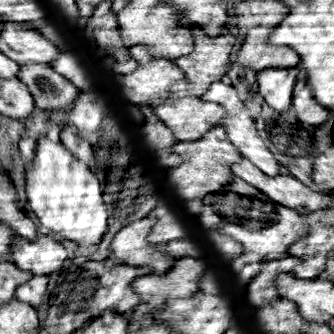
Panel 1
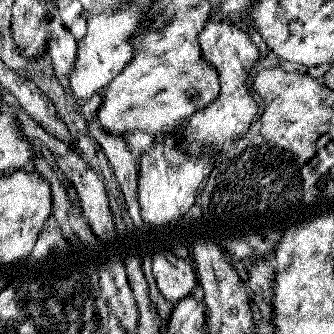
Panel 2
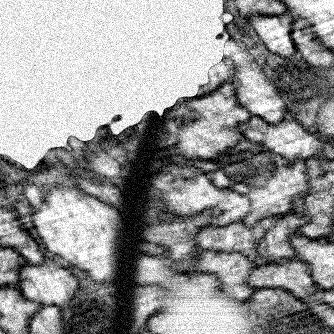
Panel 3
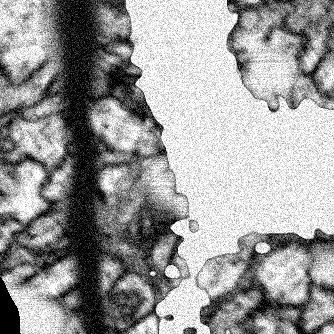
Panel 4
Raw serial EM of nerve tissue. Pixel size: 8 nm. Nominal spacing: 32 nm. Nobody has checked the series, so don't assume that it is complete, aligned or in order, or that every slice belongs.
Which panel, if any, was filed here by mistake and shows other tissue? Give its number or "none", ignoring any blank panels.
2

